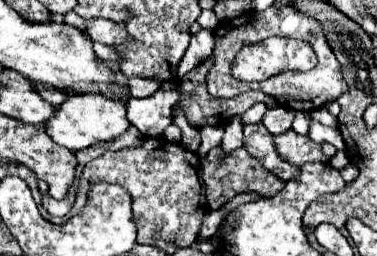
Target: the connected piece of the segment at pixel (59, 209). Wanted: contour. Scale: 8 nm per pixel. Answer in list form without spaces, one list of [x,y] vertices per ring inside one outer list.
[[[73,184],[64,200],[54,200],[52,196],[44,196],[42,198],[44,210],[48,214],[52,214],[52,216],[66,216],[68,210],[72,208],[72,204],[74,204],[74,196],[76,196],[77,189],[78,185]]]

